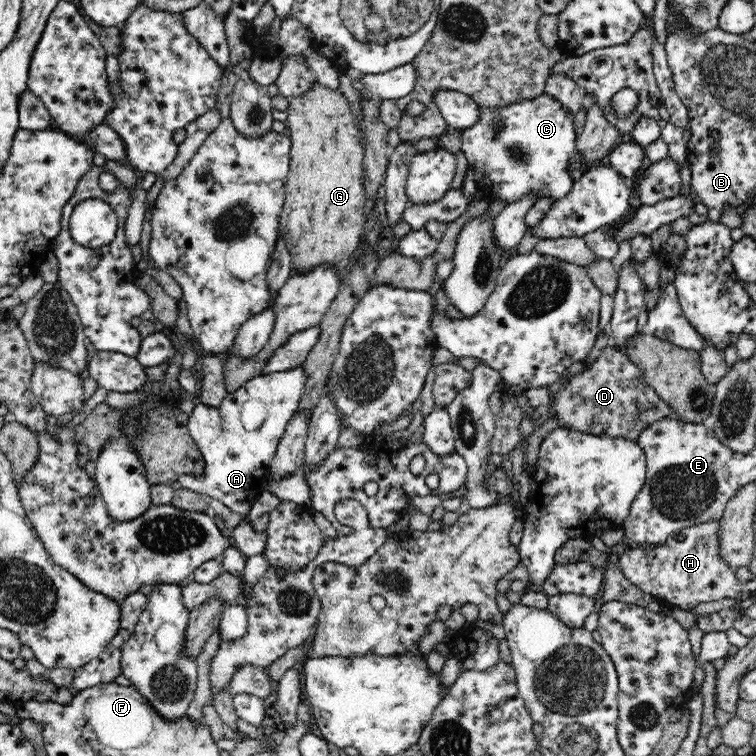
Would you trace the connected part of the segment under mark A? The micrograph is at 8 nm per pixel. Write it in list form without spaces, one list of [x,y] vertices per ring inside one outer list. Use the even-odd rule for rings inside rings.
[[[298,365],[289,369],[286,369],[282,372],[270,373],[266,375],[258,375],[257,377],[251,378],[249,381],[244,382],[242,386],[239,386],[235,391],[228,392],[226,398],[223,399],[222,404],[217,407],[211,407],[204,403],[199,403],[195,406],[193,413],[188,418],[188,430],[190,436],[194,439],[194,442],[197,444],[197,447],[200,449],[202,454],[202,459],[204,460],[204,470],[200,475],[190,475],[190,476],[181,476],[177,481],[182,485],[181,489],[187,489],[198,494],[206,495],[210,500],[218,500],[221,504],[224,504],[229,510],[232,510],[236,513],[245,515],[252,504],[256,502],[260,496],[260,493],[266,490],[268,478],[270,478],[271,467],[270,464],[275,458],[278,443],[281,441],[282,434],[285,431],[286,425],[288,424],[289,418],[298,411],[300,407],[300,400],[304,394],[304,388],[306,386],[306,378],[308,378],[308,373],[304,371],[303,365]]]

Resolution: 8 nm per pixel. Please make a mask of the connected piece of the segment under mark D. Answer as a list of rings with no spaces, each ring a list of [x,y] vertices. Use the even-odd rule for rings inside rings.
[[[613,345],[604,348],[594,364],[567,379],[551,410],[551,415],[558,415],[562,426],[568,429],[603,437],[623,436],[634,441],[646,425],[672,414],[671,408],[646,382],[638,365]]]

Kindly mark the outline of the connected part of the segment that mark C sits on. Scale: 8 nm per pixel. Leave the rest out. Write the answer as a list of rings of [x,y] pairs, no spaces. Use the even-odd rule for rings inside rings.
[[[546,92],[528,100],[514,101],[508,106],[479,105],[479,108],[478,120],[472,126],[459,130],[459,135],[462,142],[461,150],[468,162],[474,161],[478,169],[482,167],[486,171],[487,180],[490,182],[490,188],[486,192],[489,199],[502,199],[511,203],[532,191],[538,198],[554,197],[554,200],[558,200],[570,192],[576,175],[566,172],[565,166],[573,150],[577,148],[576,130],[573,126],[575,114],[567,112],[567,108],[564,108],[560,101]],[[494,118],[502,118],[506,122],[505,130],[499,133],[499,137],[490,137],[490,120]]]

